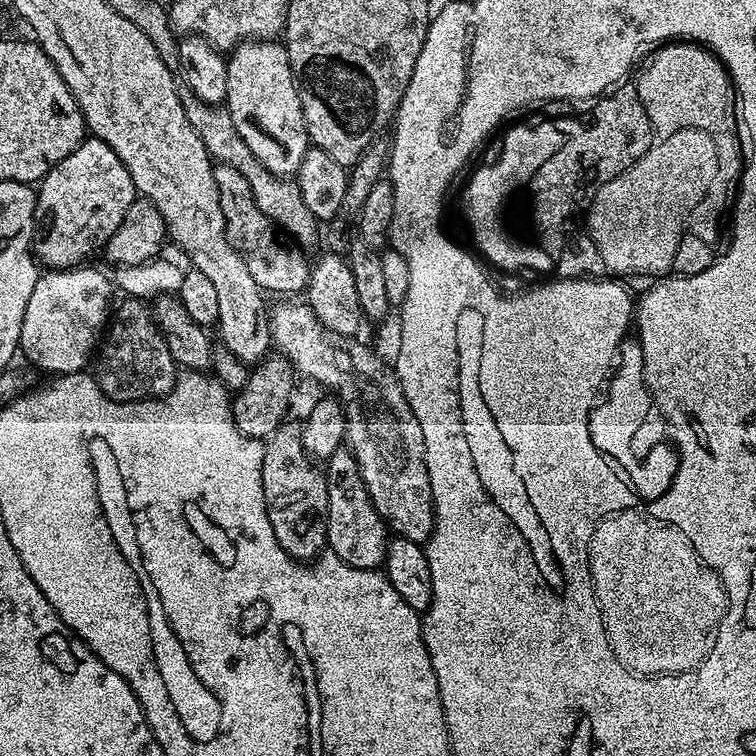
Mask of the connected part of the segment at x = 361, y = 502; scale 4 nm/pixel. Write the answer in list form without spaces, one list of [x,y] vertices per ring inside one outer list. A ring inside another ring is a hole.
[[[341,446],[326,461],[328,478],[327,547],[342,562],[355,568],[379,569],[384,562],[390,539],[389,529],[378,514],[358,470],[358,462],[347,447]]]

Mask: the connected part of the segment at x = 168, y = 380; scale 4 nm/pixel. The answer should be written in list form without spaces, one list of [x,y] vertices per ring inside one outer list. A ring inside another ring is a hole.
[[[140,298],[122,300],[124,301],[120,305],[117,303],[111,313],[110,323],[103,333],[102,343],[94,360],[96,381],[112,400],[131,402],[157,399],[176,385],[178,365],[170,354],[164,333],[156,324],[151,307]]]

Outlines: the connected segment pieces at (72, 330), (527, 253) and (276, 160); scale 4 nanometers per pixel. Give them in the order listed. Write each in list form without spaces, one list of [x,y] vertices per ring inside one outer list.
[[[89,266],[53,269],[43,273],[23,315],[21,353],[51,374],[68,375],[83,371],[97,349],[112,306],[111,279]]]
[[[541,120],[536,124],[518,124],[505,134],[495,162],[476,169],[471,176],[464,190],[462,202],[470,222],[472,238],[481,252],[479,255],[489,265],[492,263],[502,270],[528,269],[549,273],[553,271],[555,259],[536,244],[509,239],[504,226],[500,224],[500,218],[509,194],[530,180],[537,167],[547,161],[559,145],[560,135],[557,135],[555,127],[551,127],[548,120]]]
[[[243,40],[238,47],[231,49],[228,61],[228,77],[226,78],[226,98],[230,118],[234,122],[234,130],[250,146],[250,154],[266,166],[276,176],[291,177],[299,168],[306,150],[310,147],[306,122],[302,114],[302,102],[296,89],[296,79],[288,61],[288,52],[283,43],[276,40]]]

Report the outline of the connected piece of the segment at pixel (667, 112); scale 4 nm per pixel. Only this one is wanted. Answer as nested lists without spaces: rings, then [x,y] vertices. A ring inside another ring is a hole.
[[[668,42],[652,54],[649,64],[635,73],[634,85],[637,97],[647,106],[653,122],[660,124],[660,128],[680,128],[680,124],[712,128],[716,140],[720,140],[720,156],[732,160],[732,168],[724,168],[724,172],[728,172],[728,176],[740,172],[736,169],[736,151],[740,149],[738,97],[724,63],[712,51],[695,42]]]

